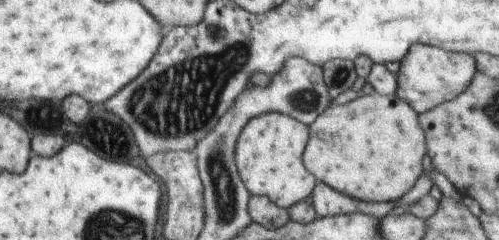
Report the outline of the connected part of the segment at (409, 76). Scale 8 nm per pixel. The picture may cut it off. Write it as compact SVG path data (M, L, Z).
M426 44L411 45L399 62L399 71L394 74L397 81L394 94L407 101L417 114L424 113L464 93L478 72L477 61L473 55Z

